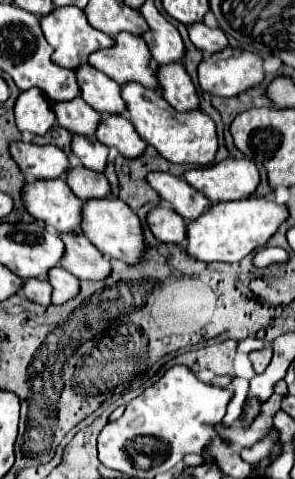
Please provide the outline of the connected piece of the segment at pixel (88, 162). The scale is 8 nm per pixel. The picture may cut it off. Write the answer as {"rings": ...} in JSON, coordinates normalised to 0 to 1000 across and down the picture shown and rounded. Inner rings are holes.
{"rings":[[[251,282],[251,290],[244,290],[244,315],[278,336],[278,344],[292,353],[312,353],[312,357],[353,357],[359,353],[366,307],[339,303],[339,294],[325,294],[319,286]]]}

